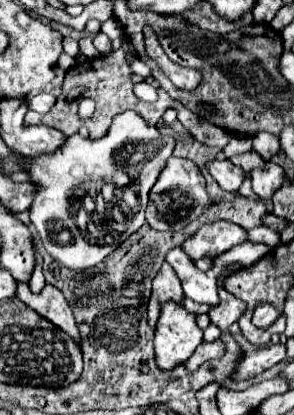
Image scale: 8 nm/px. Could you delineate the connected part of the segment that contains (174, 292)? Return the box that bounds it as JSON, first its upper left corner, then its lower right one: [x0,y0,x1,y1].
[147,262,184,329]

